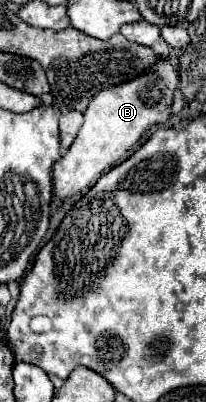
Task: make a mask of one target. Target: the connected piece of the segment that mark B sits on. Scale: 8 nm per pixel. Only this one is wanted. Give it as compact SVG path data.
M159 59L153 63L153 69L145 71L143 75L99 91L85 111L85 123L79 129L73 145L53 167L55 197L65 201L75 195L83 195L83 191L89 191L89 187L95 185L103 173L125 161L133 153L133 145L151 125L165 123L169 119L173 91L177 85L179 65L173 65L169 59Z

